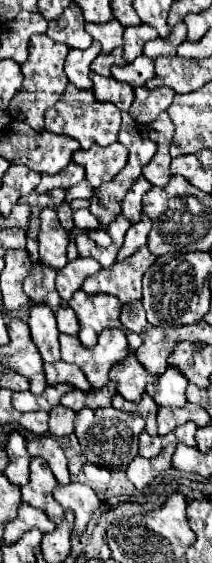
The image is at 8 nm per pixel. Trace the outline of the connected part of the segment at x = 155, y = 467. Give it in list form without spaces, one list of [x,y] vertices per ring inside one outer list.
[[[167,445],[157,457],[145,459],[141,455],[137,455],[131,465],[127,467],[127,477],[129,481],[137,487],[137,489],[145,489],[147,485],[153,483],[153,479],[157,475],[161,475],[165,469],[171,467],[171,457],[175,453],[175,445]]]

